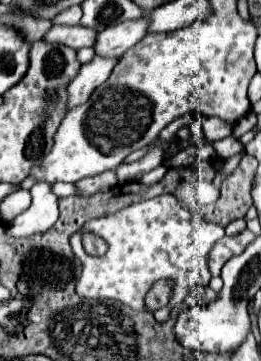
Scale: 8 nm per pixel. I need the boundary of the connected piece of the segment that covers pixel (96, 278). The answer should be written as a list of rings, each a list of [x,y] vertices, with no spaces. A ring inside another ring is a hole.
[[[171,194],[131,204],[115,214],[87,222],[79,232],[71,236],[73,254],[83,264],[75,290],[81,298],[113,298],[133,310],[143,310],[145,294],[149,288],[159,278],[173,278],[175,288],[171,304],[153,312],[157,322],[165,322],[171,308],[181,304],[193,286],[199,282],[209,284],[211,272],[207,268],[207,256],[221,236],[225,236],[225,232],[219,224],[201,220],[195,212],[183,208]],[[83,232],[101,236],[109,244],[107,252],[103,256],[89,256],[81,244]]]

